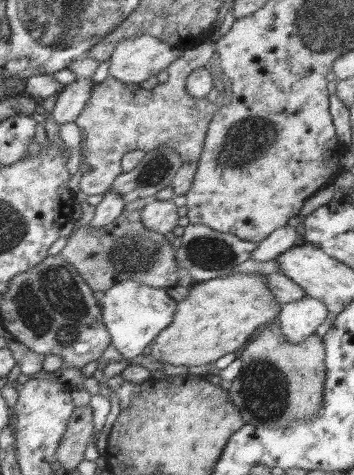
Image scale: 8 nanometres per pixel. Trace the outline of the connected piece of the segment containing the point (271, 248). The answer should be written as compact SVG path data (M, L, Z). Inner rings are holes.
M284 226L275 229L266 239L256 245L256 249L252 253L252 259L255 259L255 261L273 260L301 241L303 239L293 227Z

